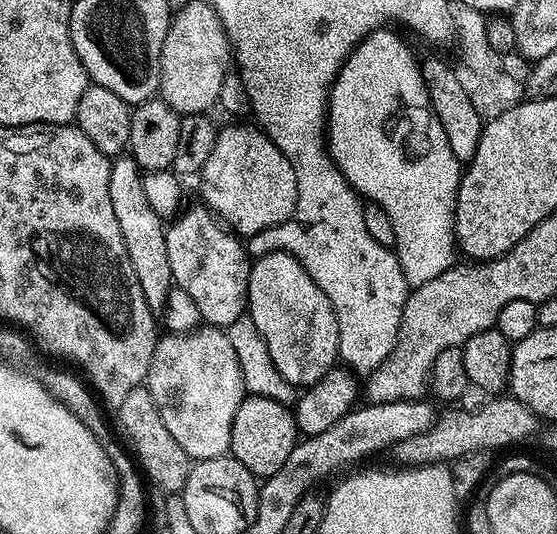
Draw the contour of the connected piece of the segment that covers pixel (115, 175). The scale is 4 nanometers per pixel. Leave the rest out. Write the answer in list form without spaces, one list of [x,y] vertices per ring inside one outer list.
[[[130,154],[118,156],[112,162],[109,173],[109,197],[113,201],[113,214],[117,217],[117,225],[121,225],[121,237],[125,237],[125,249],[129,253],[133,273],[137,273],[137,285],[141,285],[141,293],[145,293],[147,308],[159,313],[167,305],[173,280],[169,269],[165,220],[153,213],[150,207],[145,197],[143,176],[139,164]]]

